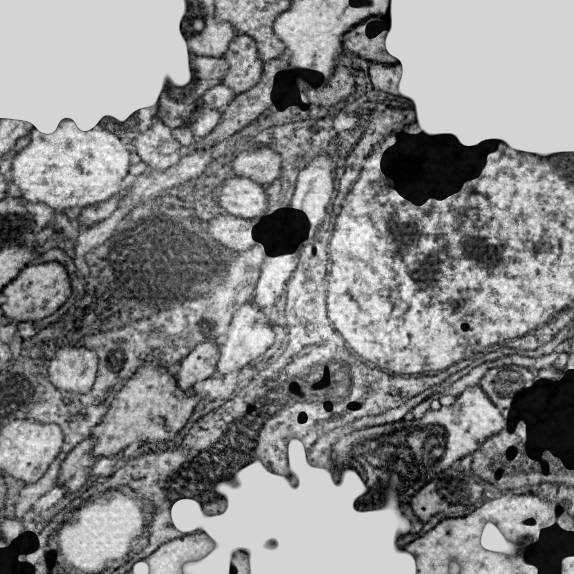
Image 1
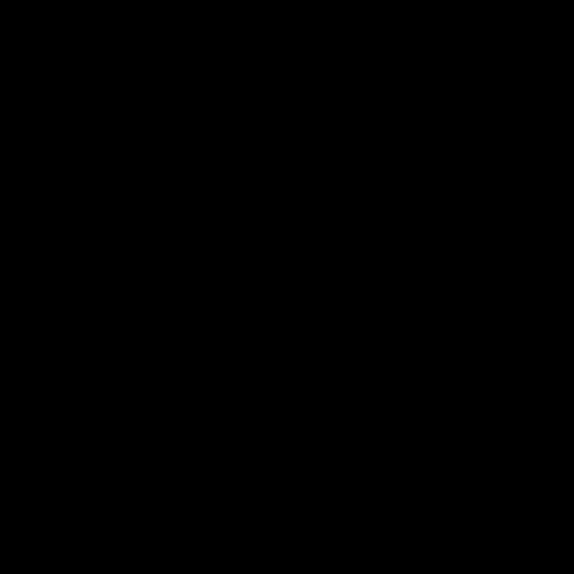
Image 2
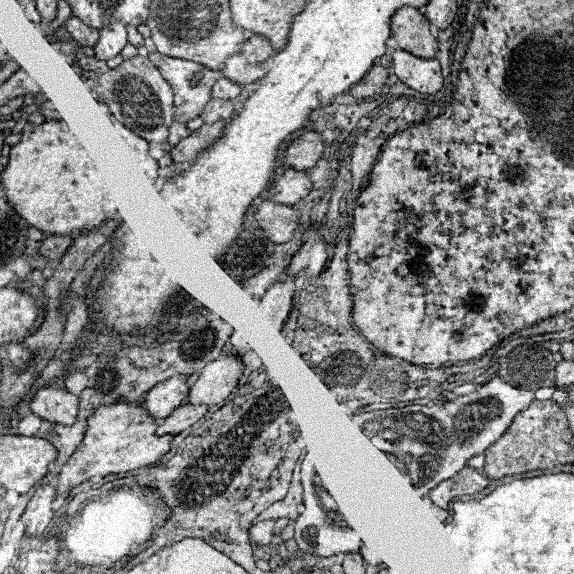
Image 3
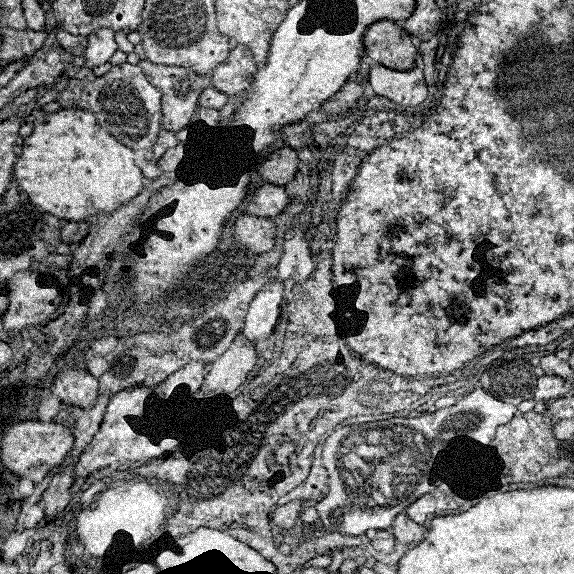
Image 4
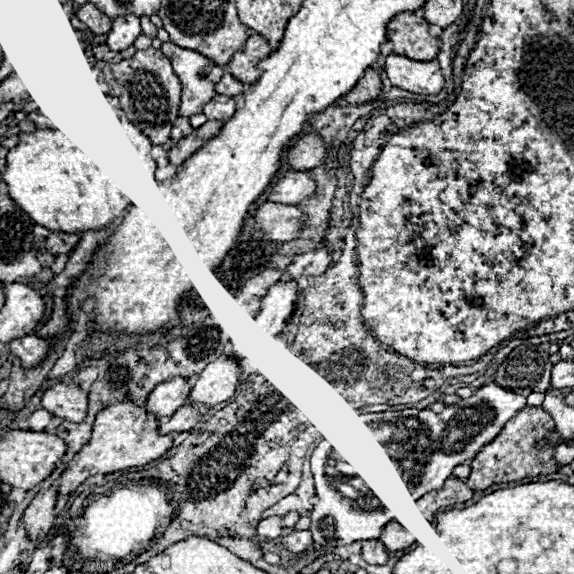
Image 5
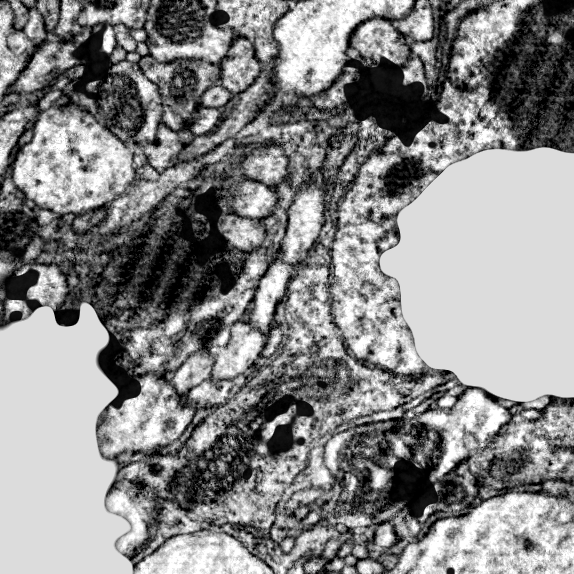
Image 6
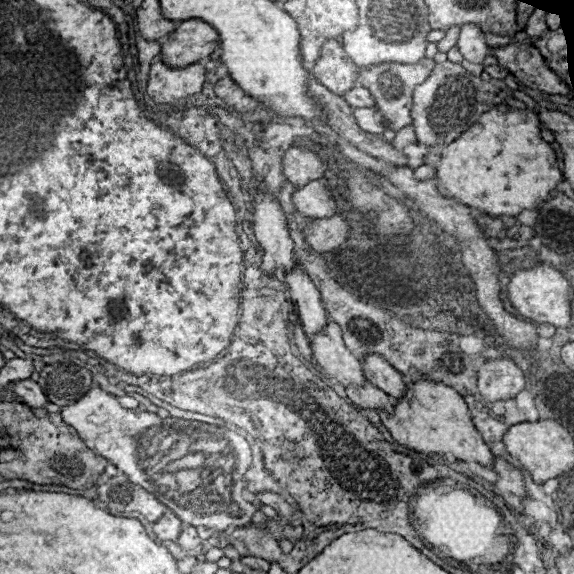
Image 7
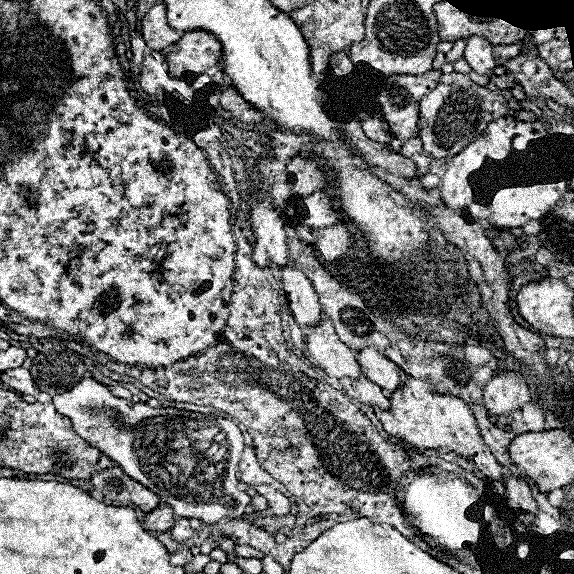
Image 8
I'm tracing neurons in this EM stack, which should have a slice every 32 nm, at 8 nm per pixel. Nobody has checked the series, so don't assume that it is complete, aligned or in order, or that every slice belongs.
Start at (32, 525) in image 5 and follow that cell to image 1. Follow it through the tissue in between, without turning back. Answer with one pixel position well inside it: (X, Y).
(72, 476)

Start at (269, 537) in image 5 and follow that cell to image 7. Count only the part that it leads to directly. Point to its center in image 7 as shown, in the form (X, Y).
(284, 511)

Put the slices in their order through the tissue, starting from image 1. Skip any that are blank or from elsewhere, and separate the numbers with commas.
1, 6, 7, 8, 4, 3, 5

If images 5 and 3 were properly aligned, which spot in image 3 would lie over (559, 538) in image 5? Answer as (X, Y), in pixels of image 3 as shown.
(572, 529)

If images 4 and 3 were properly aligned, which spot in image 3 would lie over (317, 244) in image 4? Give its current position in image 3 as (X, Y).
(334, 232)

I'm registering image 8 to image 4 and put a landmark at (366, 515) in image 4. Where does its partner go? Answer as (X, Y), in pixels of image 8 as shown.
(200, 505)

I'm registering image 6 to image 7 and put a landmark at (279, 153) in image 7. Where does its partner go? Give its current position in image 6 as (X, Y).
(294, 153)

